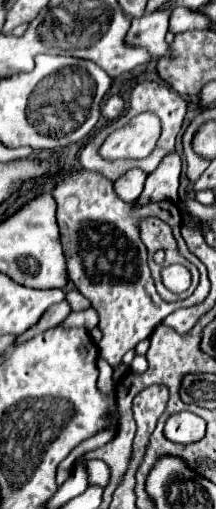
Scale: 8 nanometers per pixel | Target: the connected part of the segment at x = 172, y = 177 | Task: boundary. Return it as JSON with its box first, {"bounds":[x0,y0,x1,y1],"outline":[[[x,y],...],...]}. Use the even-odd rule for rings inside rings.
{"bounds":[134,150,182,206],"outline":[[[174,150],[162,158],[160,166],[148,176],[144,192],[138,196],[134,206],[144,206],[150,202],[172,200],[178,202],[178,186],[180,186],[180,172],[182,172],[182,158]]]}

